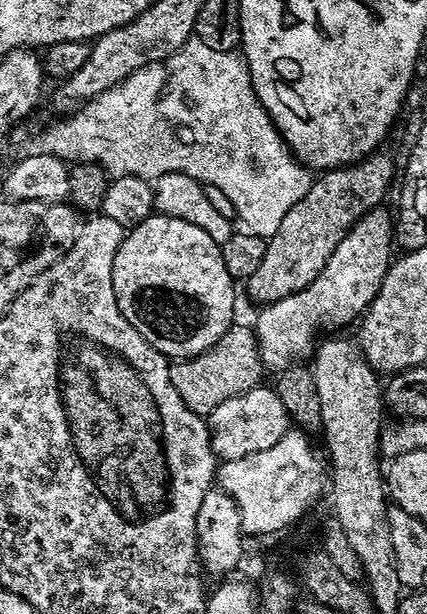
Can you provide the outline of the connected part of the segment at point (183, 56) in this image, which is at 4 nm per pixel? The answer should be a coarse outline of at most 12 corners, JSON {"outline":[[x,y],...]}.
{"outline":[[186,40],[40,134],[212,184],[255,236],[311,189],[238,51]]}

